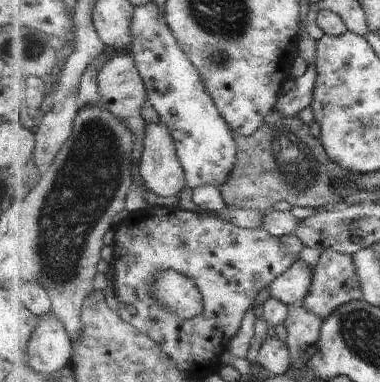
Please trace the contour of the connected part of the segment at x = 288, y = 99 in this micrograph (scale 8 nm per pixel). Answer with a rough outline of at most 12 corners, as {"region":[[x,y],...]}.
{"region":[[308,65],[275,111],[295,118],[311,106],[317,68]]}

